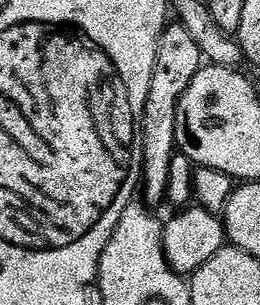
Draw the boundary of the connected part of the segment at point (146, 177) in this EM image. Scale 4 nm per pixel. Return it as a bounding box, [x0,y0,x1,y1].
[141,21,203,206]

